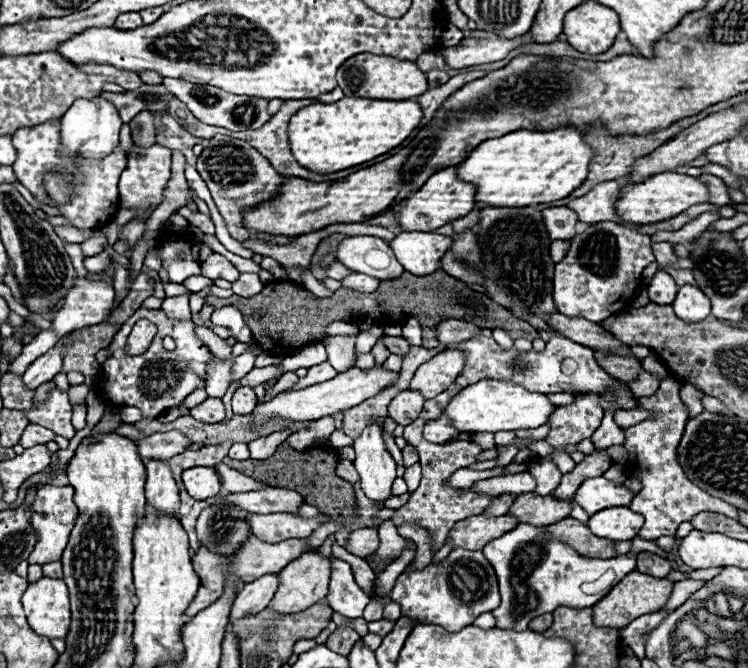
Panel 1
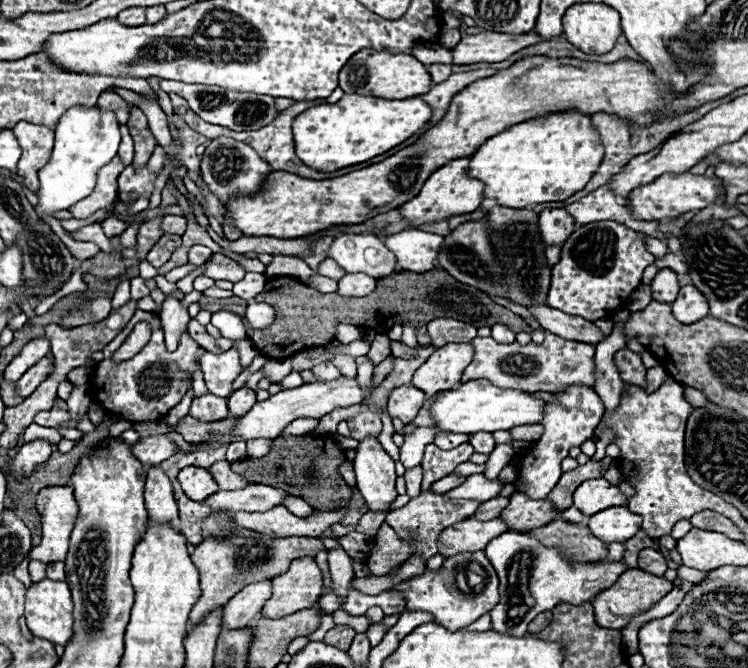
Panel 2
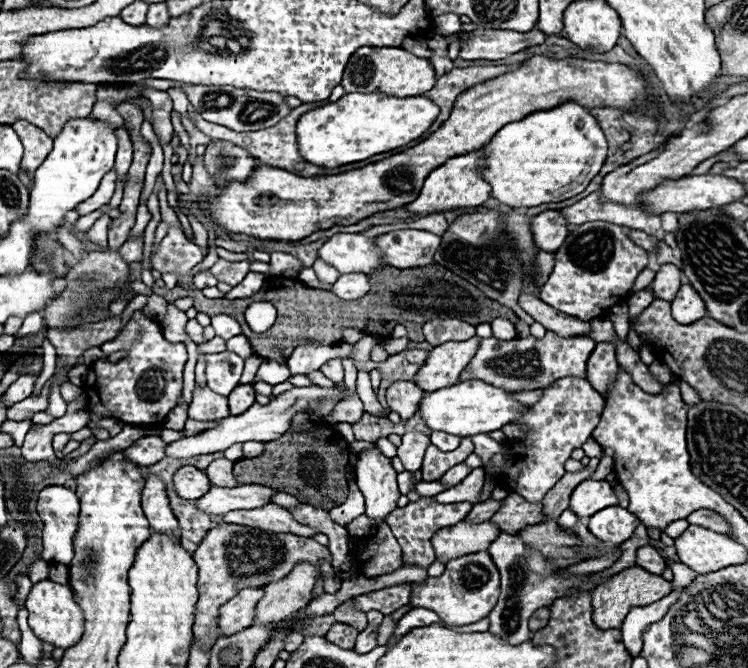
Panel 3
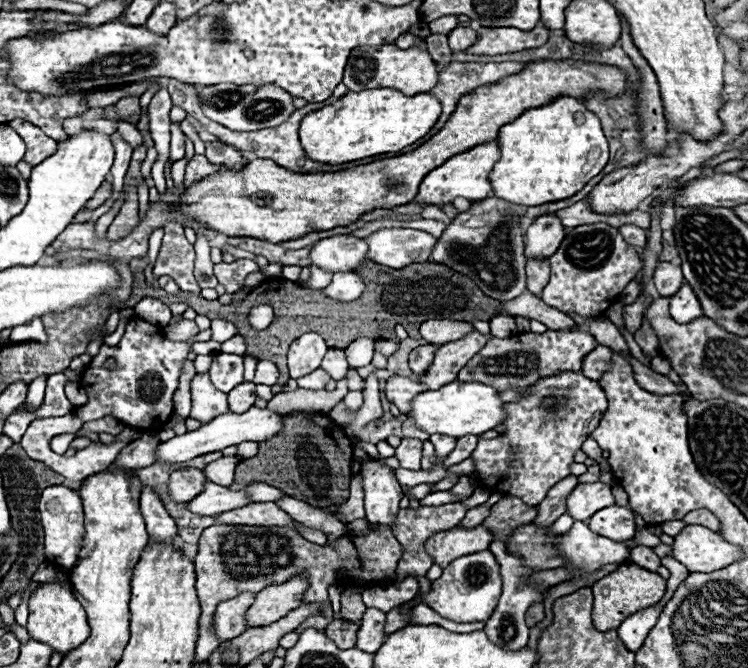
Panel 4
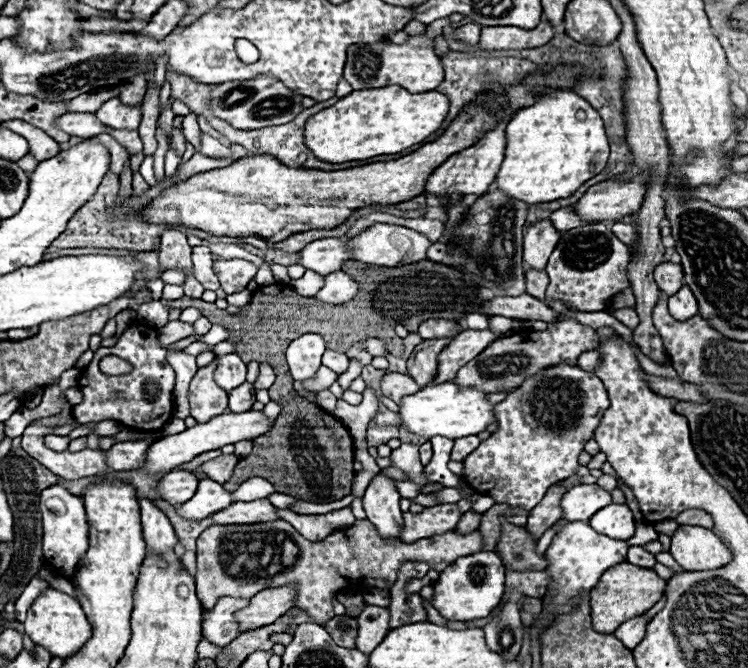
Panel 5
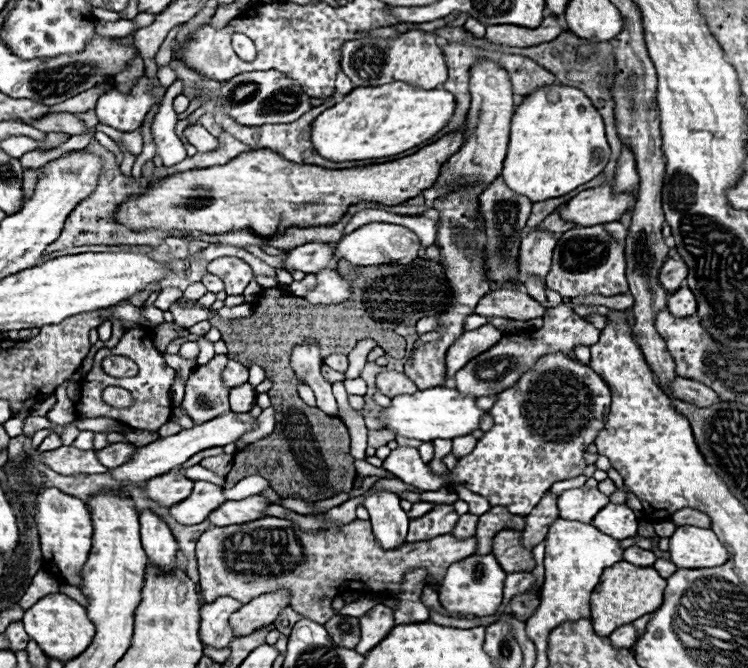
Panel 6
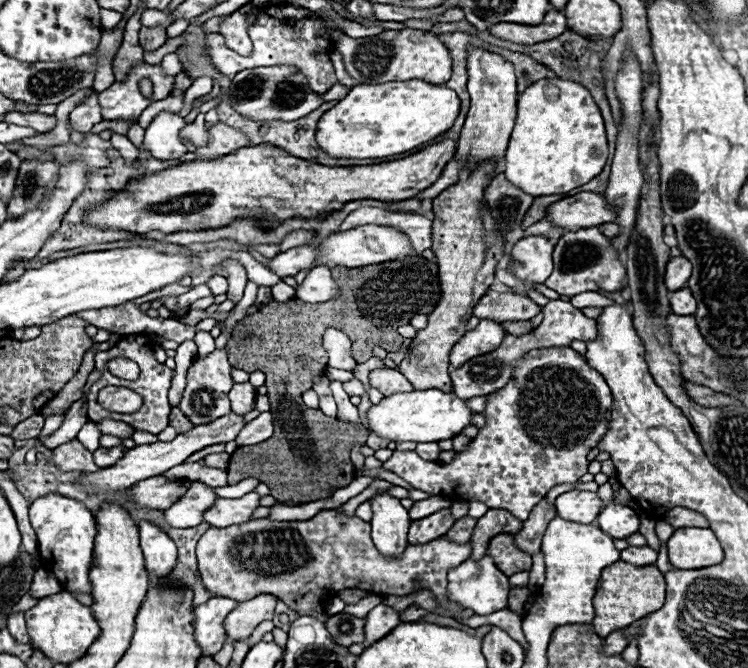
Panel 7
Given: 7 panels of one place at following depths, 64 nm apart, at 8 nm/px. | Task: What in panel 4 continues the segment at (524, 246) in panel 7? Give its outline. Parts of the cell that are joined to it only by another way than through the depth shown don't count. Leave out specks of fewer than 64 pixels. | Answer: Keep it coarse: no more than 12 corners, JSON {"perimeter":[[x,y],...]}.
{"perimeter":[[556,214],[526,230],[526,258],[552,256],[564,240]]}

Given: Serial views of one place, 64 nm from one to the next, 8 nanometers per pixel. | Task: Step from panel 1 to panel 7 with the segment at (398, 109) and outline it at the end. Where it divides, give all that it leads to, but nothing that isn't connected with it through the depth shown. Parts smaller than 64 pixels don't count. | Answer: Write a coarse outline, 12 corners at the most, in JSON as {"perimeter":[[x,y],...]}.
{"perimeter":[[422,80],[358,84],[318,120],[332,158],[446,132],[460,100]]}

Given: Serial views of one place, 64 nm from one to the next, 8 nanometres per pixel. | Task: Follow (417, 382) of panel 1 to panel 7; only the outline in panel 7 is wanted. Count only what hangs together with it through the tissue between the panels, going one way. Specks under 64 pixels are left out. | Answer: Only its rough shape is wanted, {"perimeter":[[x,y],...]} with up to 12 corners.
{"perimeter":[[482,320],[450,352],[452,368],[496,350],[506,330]]}

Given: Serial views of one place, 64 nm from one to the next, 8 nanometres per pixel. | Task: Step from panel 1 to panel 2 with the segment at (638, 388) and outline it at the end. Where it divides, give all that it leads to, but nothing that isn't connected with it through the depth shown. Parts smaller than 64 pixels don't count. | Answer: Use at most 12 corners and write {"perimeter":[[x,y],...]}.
{"perimeter":[[662,366],[648,370],[644,392],[654,392],[668,374]]}

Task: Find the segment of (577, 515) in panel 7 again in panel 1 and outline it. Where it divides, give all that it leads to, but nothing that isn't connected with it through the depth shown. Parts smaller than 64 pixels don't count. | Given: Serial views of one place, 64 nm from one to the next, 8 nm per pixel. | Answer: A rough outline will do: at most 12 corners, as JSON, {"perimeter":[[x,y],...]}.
{"perimeter":[[598,476],[582,482],[574,500],[588,514],[630,506],[634,494]]}

